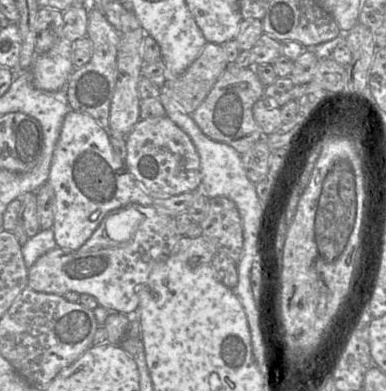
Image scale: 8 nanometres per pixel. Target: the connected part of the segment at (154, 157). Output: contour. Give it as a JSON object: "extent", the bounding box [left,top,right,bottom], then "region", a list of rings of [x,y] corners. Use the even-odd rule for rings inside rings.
{"extent":[125,115,201,196],"region":[[[167,115],[140,119],[125,140],[127,169],[155,196],[175,196],[200,187],[201,166],[196,147],[189,135]]]}

